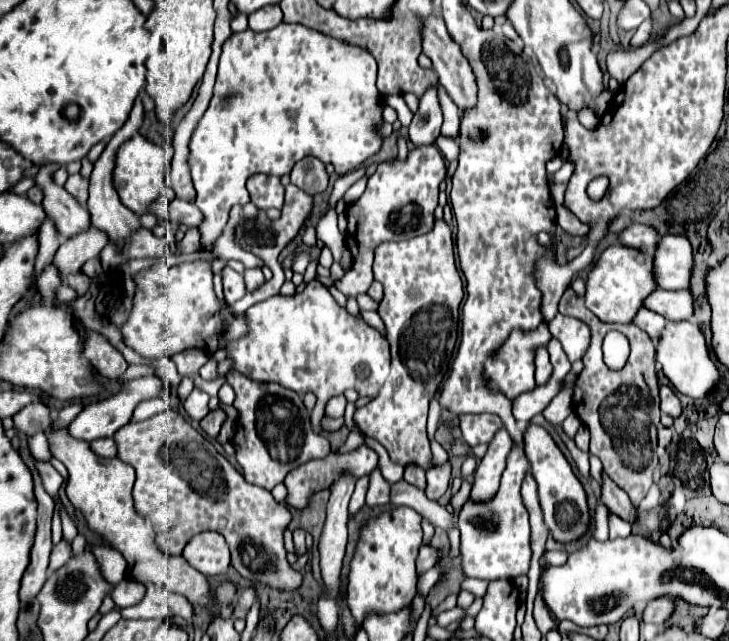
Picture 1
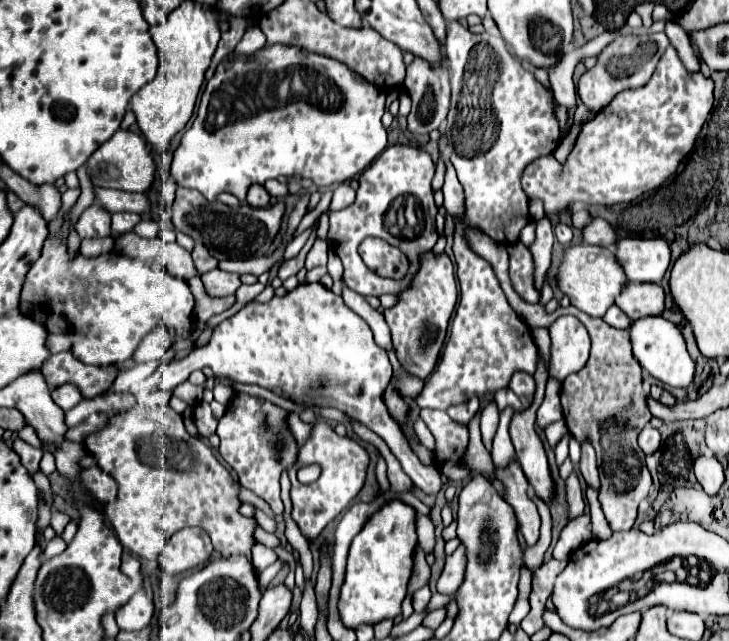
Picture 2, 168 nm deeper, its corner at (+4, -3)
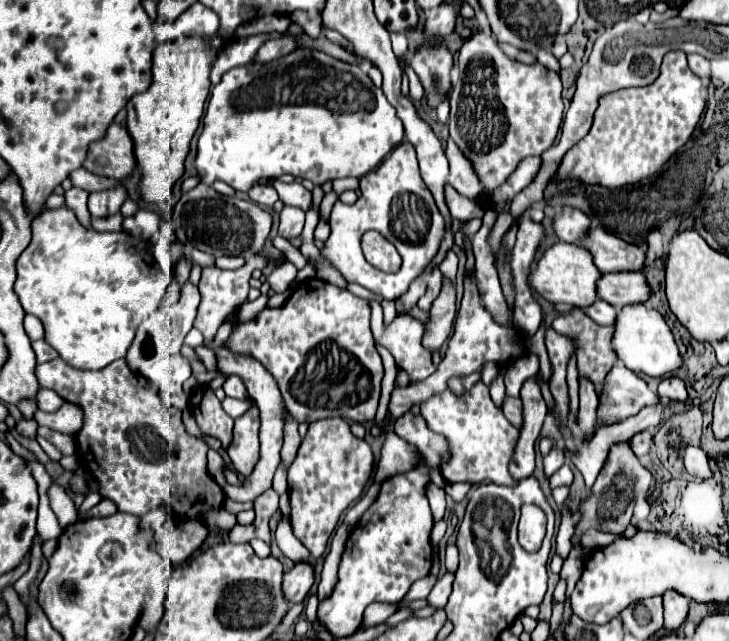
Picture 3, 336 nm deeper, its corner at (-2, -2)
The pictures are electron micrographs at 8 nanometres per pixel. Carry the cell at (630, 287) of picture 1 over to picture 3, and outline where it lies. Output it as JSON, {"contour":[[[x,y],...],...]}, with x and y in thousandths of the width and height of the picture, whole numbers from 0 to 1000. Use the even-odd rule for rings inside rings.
{"contour":[[[764,378],[742,396],[737,412],[728,415],[726,449],[759,474],[775,471],[783,477],[808,477],[819,465],[816,462],[816,440],[822,431],[824,431],[824,424],[813,415],[813,402],[805,390],[800,390],[791,381]]]}

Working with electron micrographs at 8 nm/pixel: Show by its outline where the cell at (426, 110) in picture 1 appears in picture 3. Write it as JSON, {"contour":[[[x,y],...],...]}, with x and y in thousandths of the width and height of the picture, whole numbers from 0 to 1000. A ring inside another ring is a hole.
{"contour":[[[578,72],[564,94],[564,103],[578,122],[588,165],[597,168],[619,137],[616,112],[621,106],[621,90],[616,78],[608,72]]]}

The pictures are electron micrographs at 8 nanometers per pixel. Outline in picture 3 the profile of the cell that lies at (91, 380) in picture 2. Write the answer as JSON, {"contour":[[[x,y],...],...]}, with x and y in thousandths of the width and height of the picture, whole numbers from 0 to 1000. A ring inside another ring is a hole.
{"contour":[[[75,559],[70,565],[53,568],[48,574],[48,583],[56,605],[78,612],[89,627],[103,630],[114,640],[114,665],[103,680],[106,715],[125,733],[128,746],[136,752],[136,771],[155,780],[166,799],[196,805],[213,789],[229,789],[243,805],[273,811],[284,796],[303,793],[309,771],[284,733],[284,693],[254,671],[246,643],[235,643],[224,630],[218,615],[207,615],[202,608],[204,602],[196,602],[202,599],[199,587],[182,580],[171,559],[133,580],[106,577],[84,559]]]}

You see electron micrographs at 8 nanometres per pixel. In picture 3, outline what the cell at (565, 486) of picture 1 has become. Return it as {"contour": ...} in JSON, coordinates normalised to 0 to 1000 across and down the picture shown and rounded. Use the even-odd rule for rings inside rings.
{"contour":[[[693,618],[687,640],[693,643],[693,652],[695,652],[706,668],[715,665],[717,655],[715,655],[715,624],[712,624],[712,621],[698,621],[698,618]]]}

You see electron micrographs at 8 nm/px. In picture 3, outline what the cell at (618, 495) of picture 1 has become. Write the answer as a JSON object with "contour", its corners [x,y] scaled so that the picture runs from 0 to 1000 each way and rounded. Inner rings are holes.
{"contour":[[[794,590],[794,655],[802,686],[808,686],[819,668],[816,661],[816,637],[819,637],[819,612],[808,590]]]}

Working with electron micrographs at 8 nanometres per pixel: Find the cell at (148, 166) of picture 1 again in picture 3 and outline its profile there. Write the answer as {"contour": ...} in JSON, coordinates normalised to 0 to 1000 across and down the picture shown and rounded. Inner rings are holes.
{"contour":[[[152,193],[144,206],[144,215],[122,228],[122,240],[114,253],[114,262],[122,268],[158,281],[177,275],[185,259],[188,253],[182,240],[182,218],[177,206],[163,193]]]}

